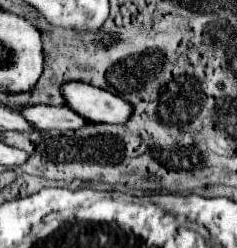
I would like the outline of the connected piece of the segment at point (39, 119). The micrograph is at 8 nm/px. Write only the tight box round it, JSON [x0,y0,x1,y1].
[18,104,86,130]

